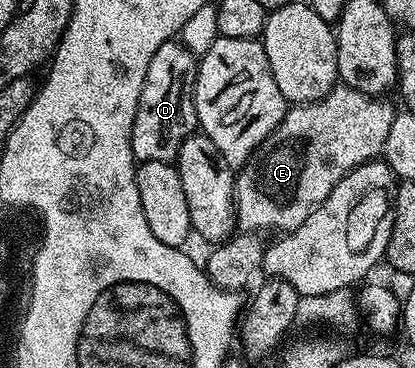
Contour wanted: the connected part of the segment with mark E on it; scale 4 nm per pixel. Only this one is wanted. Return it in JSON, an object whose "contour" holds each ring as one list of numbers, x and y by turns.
{"contour":[[336,85,329,94,317,101,313,101,312,103,296,103,288,106,283,119,277,125,277,129,273,129,273,133,269,133,269,137,265,137,265,141,261,141,258,149,243,162,242,167,238,168,235,176,235,218,237,220,238,230,240,232,258,233,266,233,265,231,286,233,297,230,305,221,305,217,309,217,309,213,316,211,327,200,329,193,333,193,337,181,341,181,352,169,359,167,362,163,378,160,382,156,385,137,389,137,389,129,393,126,393,121,397,114,397,108,389,100,390,98,380,97,378,95,366,95,352,87]]}

